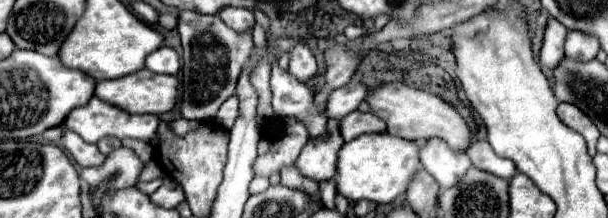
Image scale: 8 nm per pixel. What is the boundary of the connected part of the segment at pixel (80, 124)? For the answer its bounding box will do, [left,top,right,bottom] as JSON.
[65,96,161,144]

